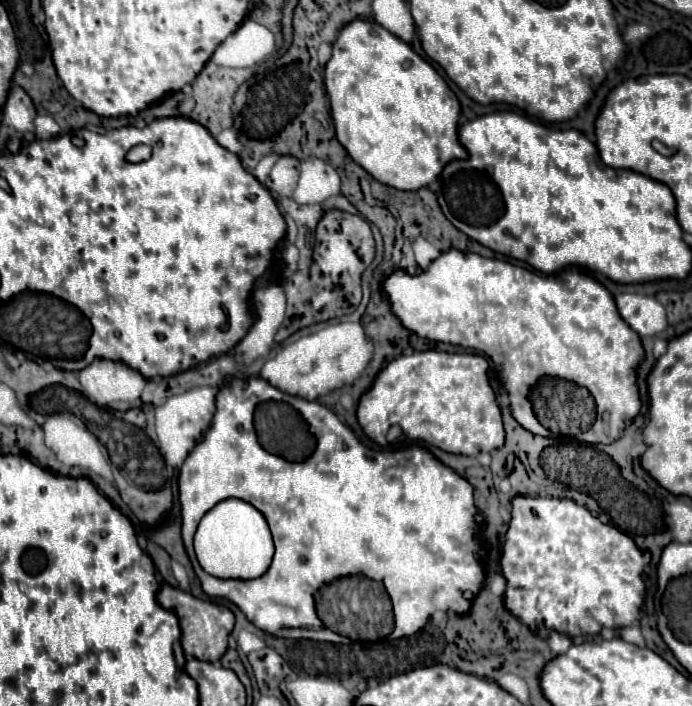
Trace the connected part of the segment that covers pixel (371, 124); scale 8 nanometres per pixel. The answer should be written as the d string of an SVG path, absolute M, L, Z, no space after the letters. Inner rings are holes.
M354 20L342 28L332 44L332 58L324 68L324 84L332 102L332 120L338 142L346 148L350 158L378 182L398 190L420 190L436 182L450 160L468 158L466 148L458 140L458 98L426 60L380 24ZM406 60L412 62L410 68L404 68Z

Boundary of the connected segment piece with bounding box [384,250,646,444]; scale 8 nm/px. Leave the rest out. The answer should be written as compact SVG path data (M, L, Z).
M448 250L442 252L440 258L436 258L430 264L428 270L416 276L410 276L402 270L394 272L384 280L384 290L392 302L394 314L402 320L402 324L408 330L418 334L420 338L474 348L486 354L496 364L496 372L502 376L504 392L510 400L511 413L518 420L518 424L530 430L532 434L554 438L554 434L538 422L530 402L532 388L544 376L576 382L578 386L588 388L588 392L592 394L592 414L586 414L586 418L580 418L580 424L574 424L574 428L568 430L568 436L576 440L584 432L580 440L586 444L612 444L620 436L620 430L624 430L626 424L630 424L642 408L640 392L636 386L636 368L646 356L642 340L622 320L614 296L602 284L578 270L564 270L560 274L540 274L512 262L482 258L480 254L466 254L460 250Z

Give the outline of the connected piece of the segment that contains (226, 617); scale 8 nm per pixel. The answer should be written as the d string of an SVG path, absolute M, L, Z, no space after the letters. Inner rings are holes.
M170 584L162 586L162 590L158 592L158 602L162 604L162 608L174 612L176 618L180 620L182 648L186 654L190 656L196 654L198 660L206 660L206 662L216 662L224 656L228 648L228 634L232 632L232 626L234 626L234 614L226 606L218 606L218 604L194 598L190 592L184 592Z

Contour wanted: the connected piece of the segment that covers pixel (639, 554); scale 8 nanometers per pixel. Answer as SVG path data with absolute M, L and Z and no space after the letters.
M518 496L512 500L512 504L514 504L512 522L510 522L508 532L506 532L506 542L502 546L500 564L502 564L502 574L508 580L506 608L516 618L520 618L528 628L532 628L532 632L540 632L540 638L548 638L552 632L560 632L566 636L588 636L588 634L600 634L602 628L624 628L624 626L638 626L640 624L640 606L644 604L644 592L646 592L646 582L644 582L642 574L644 574L644 568L650 564L648 550L640 550L630 536L626 536L624 532L620 532L618 528L614 528L610 524L602 524L596 516L592 516L584 506L576 504L574 500Z

